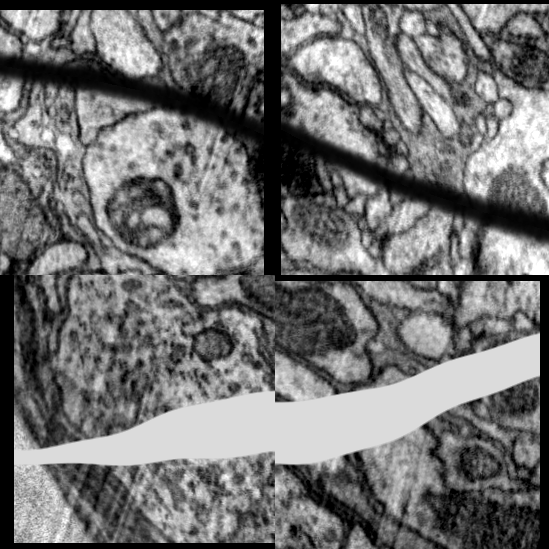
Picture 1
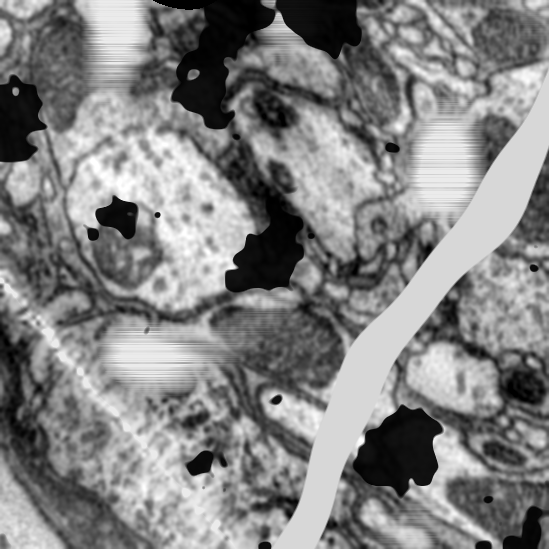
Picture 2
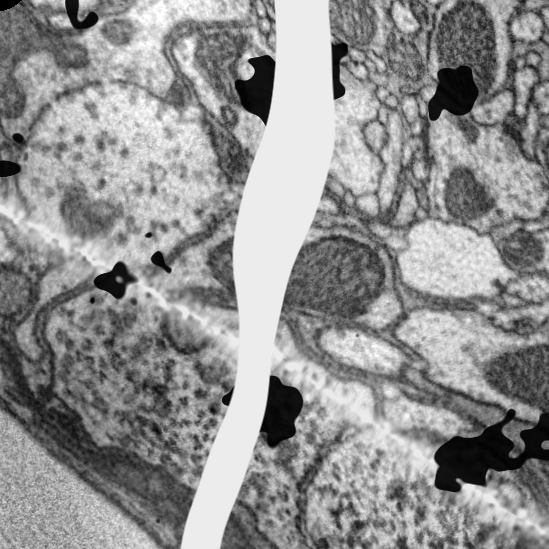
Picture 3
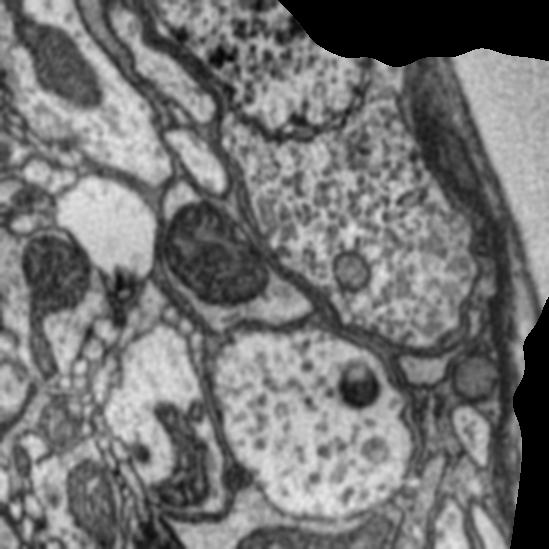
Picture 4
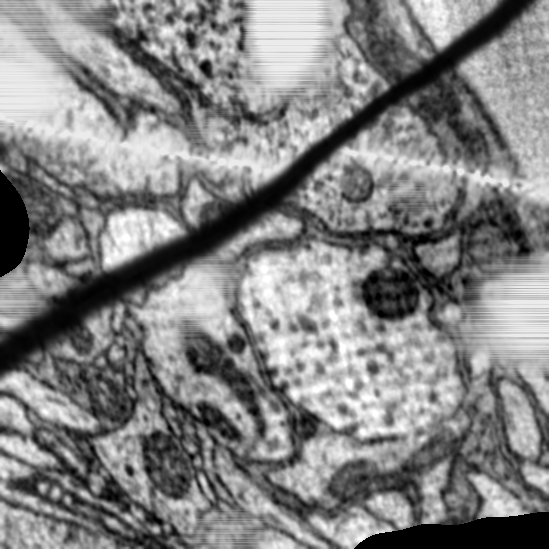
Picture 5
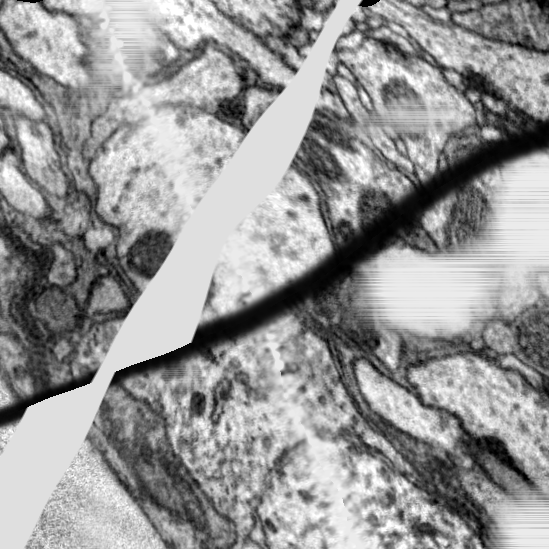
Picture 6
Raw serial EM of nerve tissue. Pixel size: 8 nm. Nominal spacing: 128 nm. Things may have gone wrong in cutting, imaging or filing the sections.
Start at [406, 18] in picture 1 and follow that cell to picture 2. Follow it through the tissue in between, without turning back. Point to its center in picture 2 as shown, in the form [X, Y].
[400, 14]

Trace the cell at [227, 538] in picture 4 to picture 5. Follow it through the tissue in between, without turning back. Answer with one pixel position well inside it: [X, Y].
[329, 461]

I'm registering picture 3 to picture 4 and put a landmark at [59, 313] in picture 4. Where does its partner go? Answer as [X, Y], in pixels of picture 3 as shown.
[451, 160]

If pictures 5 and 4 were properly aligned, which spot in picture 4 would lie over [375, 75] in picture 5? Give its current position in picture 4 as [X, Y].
[401, 140]

